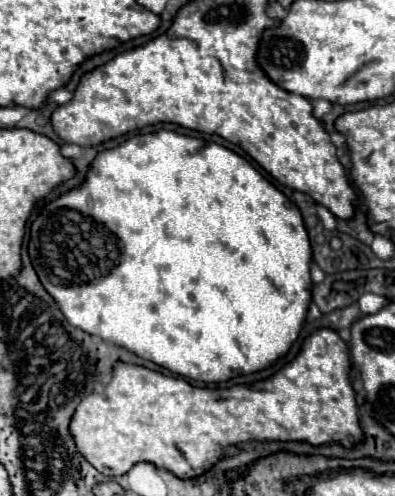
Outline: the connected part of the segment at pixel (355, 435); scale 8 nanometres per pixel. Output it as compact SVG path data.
M318 329L316 333L312 333L306 341L302 351L298 353L298 357L288 363L286 367L282 367L274 377L254 383L254 385L234 385L230 389L208 389L208 387L192 387L190 383L176 379L176 377L166 377L162 373L150 371L146 367L138 367L138 365L128 365L128 363L118 363L114 367L114 377L112 381L106 385L106 389L102 393L92 393L90 397L84 397L74 413L74 421L70 423L70 431L74 433L74 441L78 445L78 451L86 457L88 463L92 463L100 473L108 475L108 477L118 477L128 473L136 463L152 463L160 469L166 469L170 473L174 473L180 479L196 479L198 475L210 471L218 461L222 461L226 457L226 449L228 447L236 447L238 443L246 443L246 441L306 441L310 445L326 445L326 443L338 443L344 445L346 449L358 447L360 443L364 443L364 431L360 427L358 421L358 405L356 405L356 393L352 387L352 379L350 379L350 353L346 343L340 339L340 335L332 329Z

